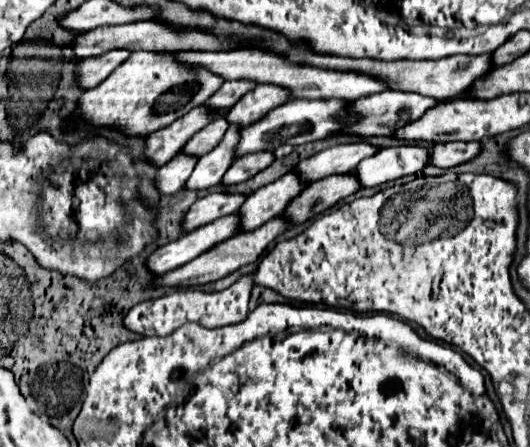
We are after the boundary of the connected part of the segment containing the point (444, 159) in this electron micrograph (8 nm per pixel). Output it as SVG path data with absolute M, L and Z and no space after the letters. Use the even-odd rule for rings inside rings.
M440 143L430 147L430 155L428 155L428 165L436 165L442 169L450 169L456 167L464 161L470 161L472 157L476 157L480 153L480 143Z

